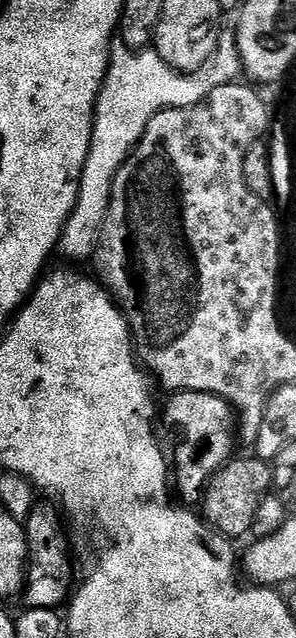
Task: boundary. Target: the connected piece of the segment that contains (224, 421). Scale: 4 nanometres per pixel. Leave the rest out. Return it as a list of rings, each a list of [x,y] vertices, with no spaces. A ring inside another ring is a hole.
[[[177,391],[170,396],[167,408],[162,408],[161,423],[167,426],[169,434],[175,438],[175,455],[173,451],[173,487],[184,504],[195,505],[203,498],[204,491],[211,478],[230,463],[237,448],[237,416],[227,402],[213,393],[197,393],[196,391]]]

